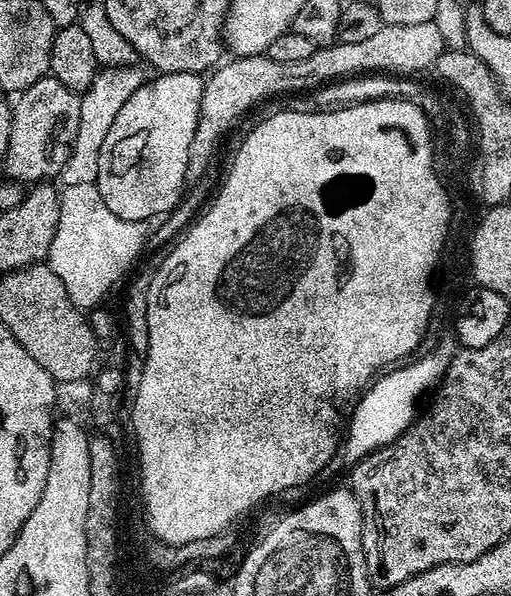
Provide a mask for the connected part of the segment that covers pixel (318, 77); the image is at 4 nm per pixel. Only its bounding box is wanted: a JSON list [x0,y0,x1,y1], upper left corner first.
[187,22,443,181]

